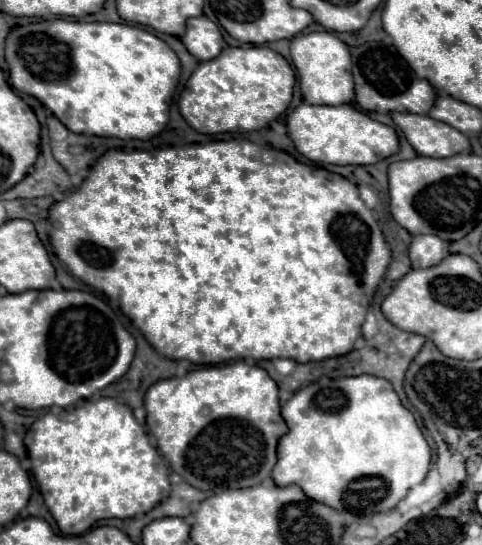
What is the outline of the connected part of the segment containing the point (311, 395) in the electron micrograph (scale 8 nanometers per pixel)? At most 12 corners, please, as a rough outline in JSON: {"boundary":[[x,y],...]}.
{"boundary":[[321,379],[283,407],[273,479],[373,515],[429,471],[391,383]]}

